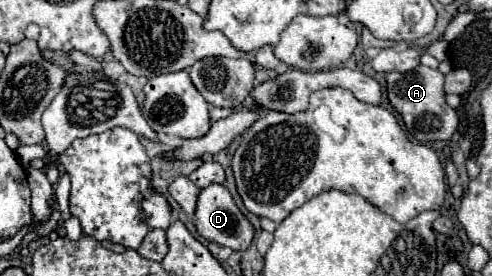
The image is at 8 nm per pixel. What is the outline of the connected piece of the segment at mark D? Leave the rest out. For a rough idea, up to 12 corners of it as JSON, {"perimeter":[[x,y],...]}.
{"perimeter":[[223,184],[199,190],[195,228],[231,250],[251,246],[253,226]]}

